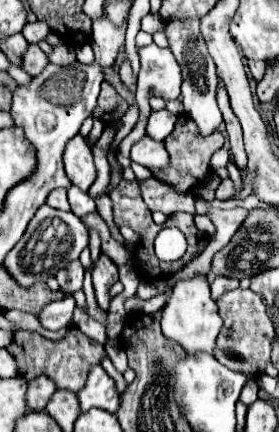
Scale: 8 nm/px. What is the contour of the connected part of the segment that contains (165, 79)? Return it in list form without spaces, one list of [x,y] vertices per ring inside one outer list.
[[[158,45],[140,47],[140,71],[138,71],[138,91],[136,101],[140,107],[140,117],[148,117],[148,99],[152,95],[162,97],[164,101],[180,97],[180,65],[170,49]]]

